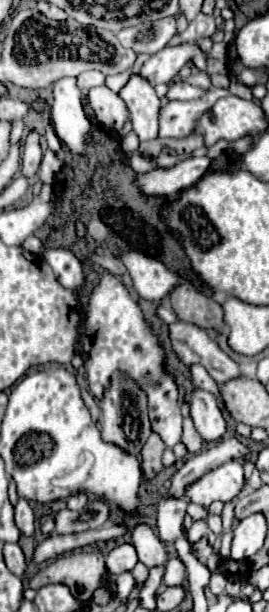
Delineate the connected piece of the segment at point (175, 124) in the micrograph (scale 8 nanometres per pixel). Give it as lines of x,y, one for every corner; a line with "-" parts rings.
210,87
202,99
196,101
168,101
160,109
160,137
188,137
204,111
208,111
228,89

